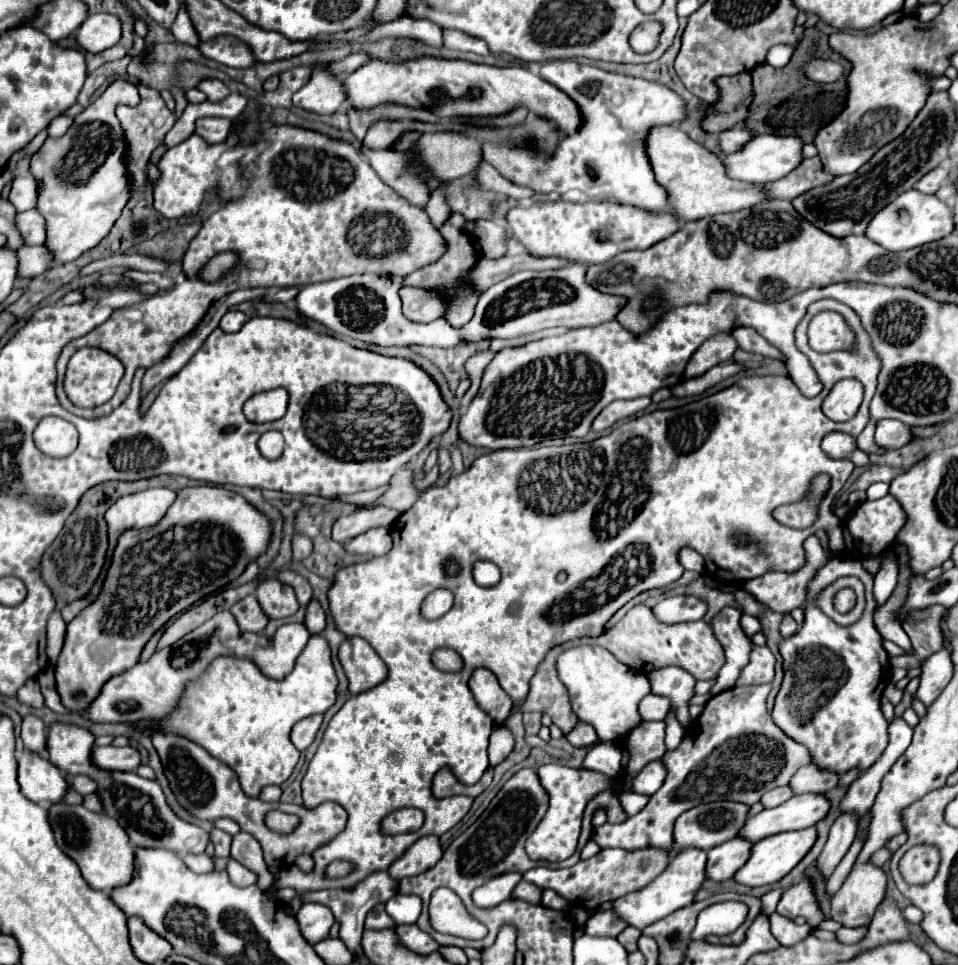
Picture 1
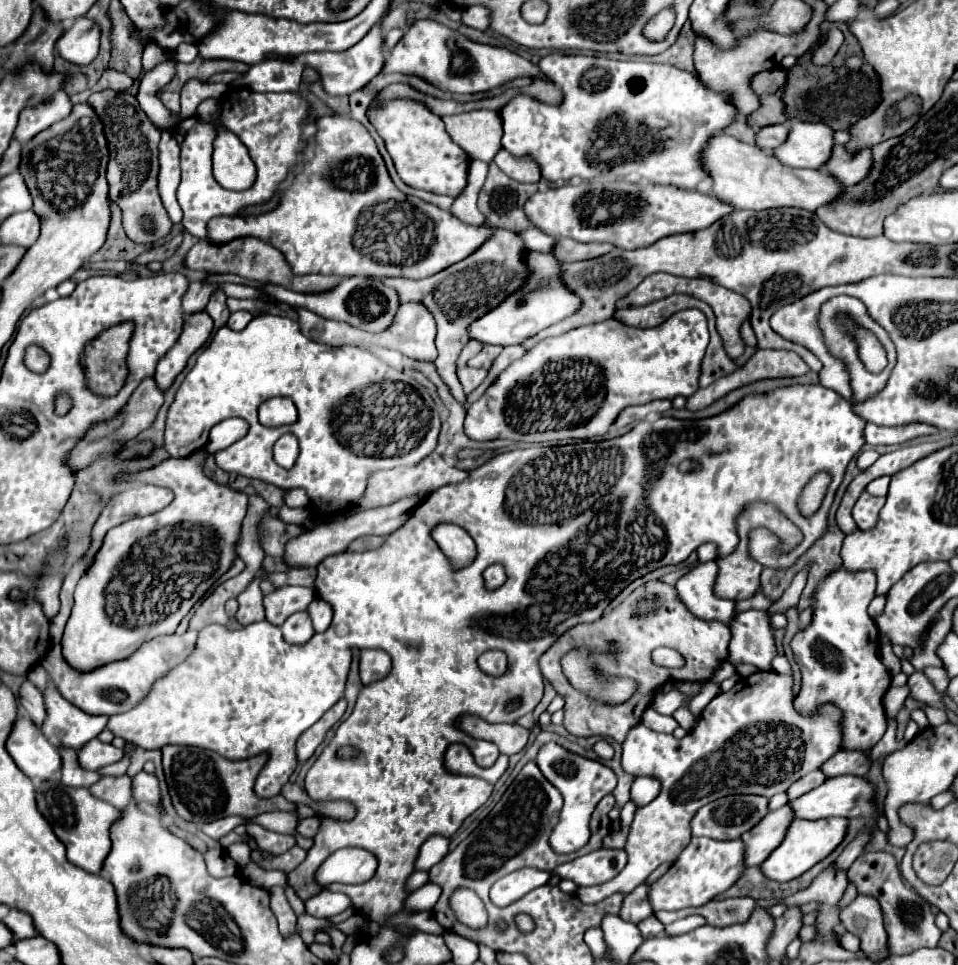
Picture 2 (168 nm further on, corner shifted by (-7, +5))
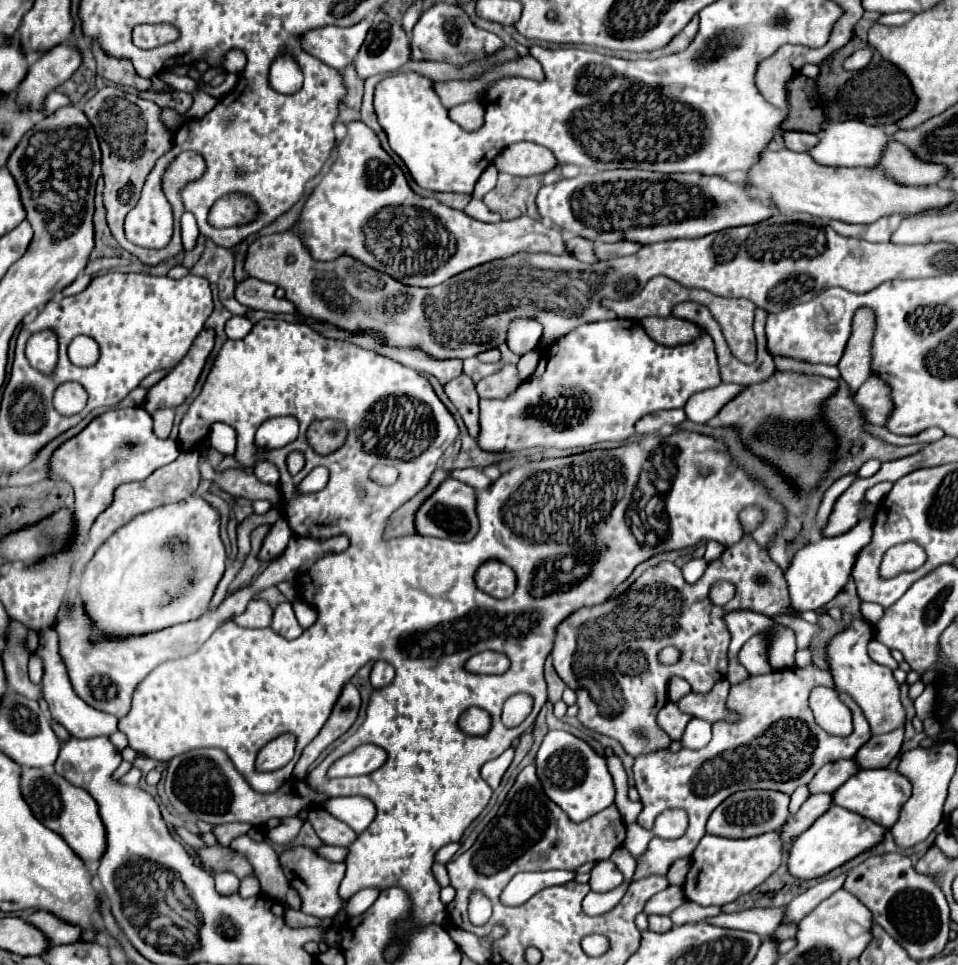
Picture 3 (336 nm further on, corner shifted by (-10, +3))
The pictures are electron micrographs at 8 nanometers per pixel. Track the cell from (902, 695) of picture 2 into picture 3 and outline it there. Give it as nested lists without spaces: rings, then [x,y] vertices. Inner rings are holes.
[[[904,729],[890,731],[888,735],[874,735],[862,749],[856,753],[856,761],[860,769],[880,769],[888,767],[890,761],[900,753],[904,739]]]

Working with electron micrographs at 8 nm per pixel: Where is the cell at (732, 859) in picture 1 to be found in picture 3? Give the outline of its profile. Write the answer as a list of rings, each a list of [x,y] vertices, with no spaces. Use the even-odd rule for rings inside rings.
[[[830,793],[812,795],[812,797],[800,807],[800,811],[798,811],[794,817],[790,817],[786,825],[780,827],[784,845],[788,845],[788,841],[790,841],[794,835],[800,835],[802,831],[806,831],[818,817],[822,817],[822,813],[826,813],[826,811],[830,809],[830,805],[832,805]]]

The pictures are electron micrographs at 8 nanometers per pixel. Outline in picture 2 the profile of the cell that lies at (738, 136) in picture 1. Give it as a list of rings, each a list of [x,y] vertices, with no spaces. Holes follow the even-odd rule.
[[[777,123],[777,125],[767,125],[767,127],[761,127],[755,135],[755,143],[757,147],[761,149],[773,149],[777,145],[781,145],[787,137],[787,127]]]

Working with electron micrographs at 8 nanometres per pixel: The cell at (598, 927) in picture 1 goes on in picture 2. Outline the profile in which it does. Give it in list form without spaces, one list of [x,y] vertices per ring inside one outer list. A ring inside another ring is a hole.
[[[639,885],[635,887],[635,891],[627,893],[627,899],[623,899],[623,907],[619,911],[621,919],[639,923],[651,915],[653,911],[651,911],[651,905],[647,903],[647,885]]]

